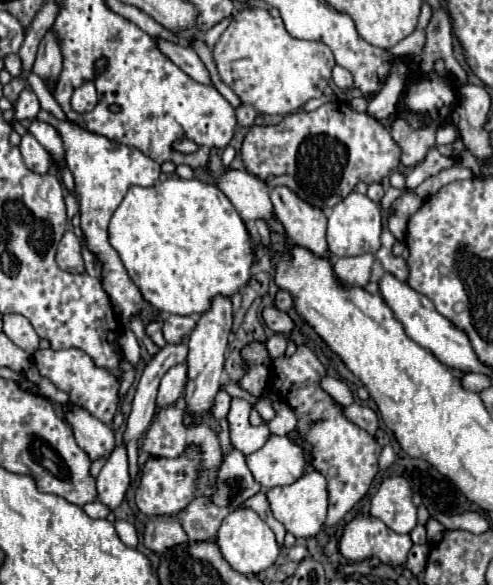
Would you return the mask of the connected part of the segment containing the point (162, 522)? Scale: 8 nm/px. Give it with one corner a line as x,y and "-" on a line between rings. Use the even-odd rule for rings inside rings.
153,518
145,528
145,546
157,556
187,542
189,538
175,518

